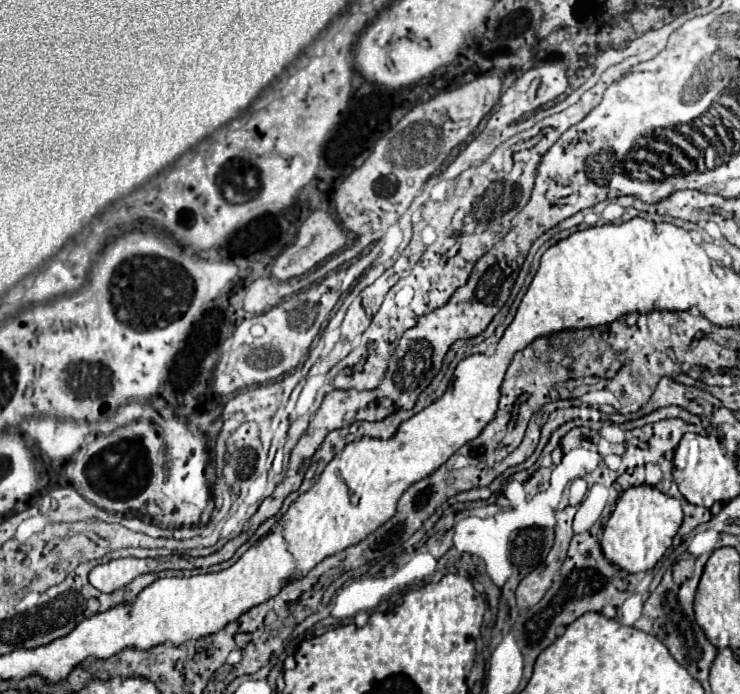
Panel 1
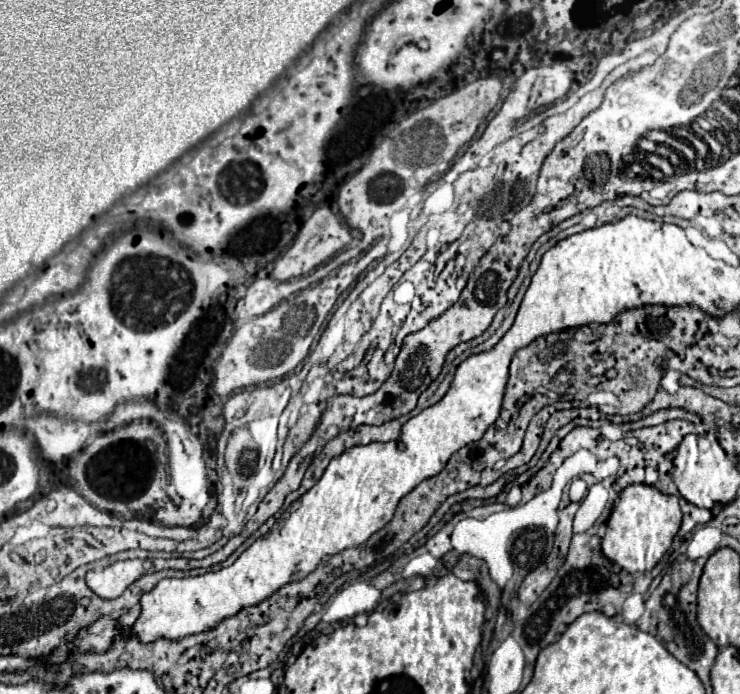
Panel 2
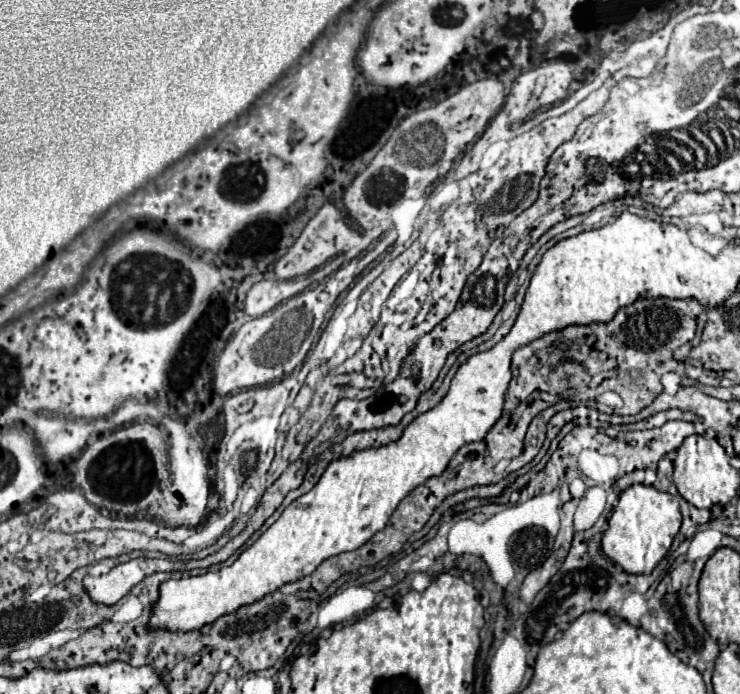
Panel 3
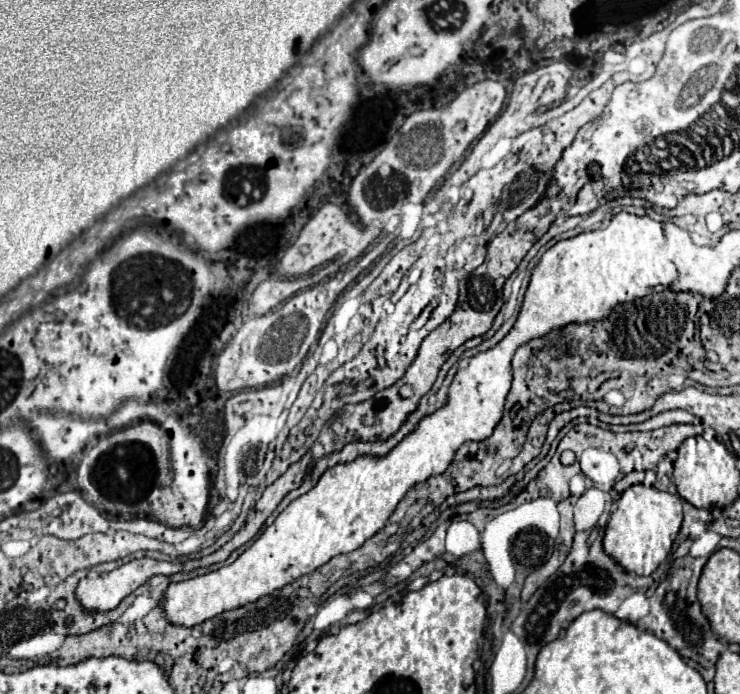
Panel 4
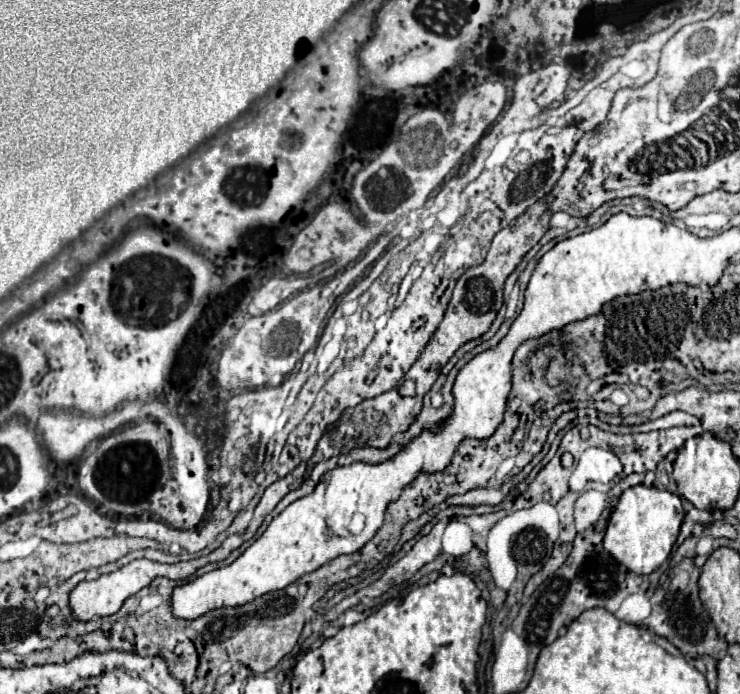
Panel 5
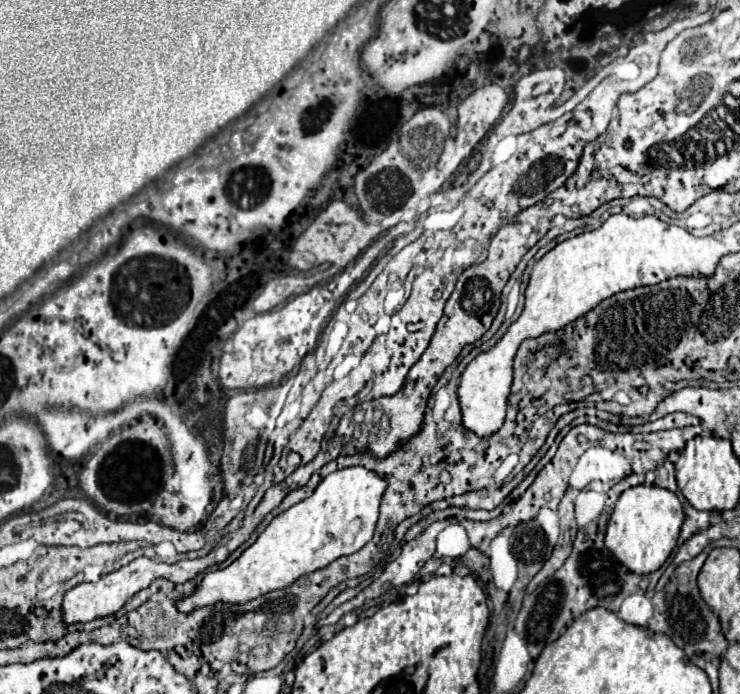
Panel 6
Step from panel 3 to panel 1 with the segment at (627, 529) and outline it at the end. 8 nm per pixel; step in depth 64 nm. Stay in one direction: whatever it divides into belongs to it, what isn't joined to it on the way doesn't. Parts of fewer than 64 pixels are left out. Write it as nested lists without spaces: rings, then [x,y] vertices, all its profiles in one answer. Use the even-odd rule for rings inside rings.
[[[648,484],[634,486],[620,494],[616,510],[612,512],[610,520],[604,526],[600,548],[604,556],[622,570],[630,574],[646,572],[652,570],[656,562],[664,556],[664,552],[670,548],[672,538],[678,532],[680,524],[682,524],[682,506],[676,498],[662,494],[660,490]]]

